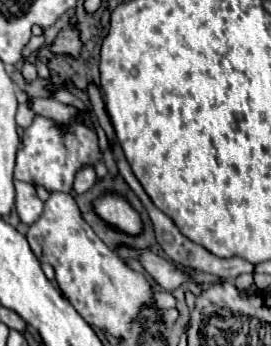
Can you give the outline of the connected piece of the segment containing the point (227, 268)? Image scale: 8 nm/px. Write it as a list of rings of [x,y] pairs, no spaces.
[[[115,141],[115,145],[113,145],[113,149],[111,149],[111,153],[113,153],[113,159],[115,159],[115,163],[117,163],[117,167],[119,167],[119,173],[123,175],[123,179],[129,183],[129,187],[137,193],[137,197],[143,201],[143,205],[145,205],[145,209],[147,209],[147,213],[149,213],[149,217],[151,217],[151,221],[153,221],[153,227],[155,227],[155,235],[157,235],[157,243],[163,247],[163,251],[175,261],[175,263],[179,263],[181,267],[189,267],[189,269],[193,269],[193,271],[205,271],[205,273],[213,273],[213,275],[219,275],[219,277],[223,277],[223,279],[233,279],[233,277],[237,277],[237,275],[241,275],[241,273],[253,273],[253,269],[255,269],[255,265],[251,265],[249,261],[245,261],[245,259],[239,259],[239,257],[231,257],[231,259],[219,259],[219,257],[215,257],[213,253],[209,253],[207,249],[203,249],[201,245],[197,245],[197,243],[193,243],[193,241],[189,241],[185,235],[181,235],[181,231],[175,227],[175,223],[165,215],[165,213],[161,213],[153,203],[151,203],[151,199],[147,197],[147,193],[143,191],[143,187],[141,187],[141,183],[135,179],[135,175],[133,175],[133,171],[131,171],[131,167],[129,167],[129,163],[125,161],[125,155],[123,155],[123,151],[121,151],[121,147],[117,145],[117,141]]]

